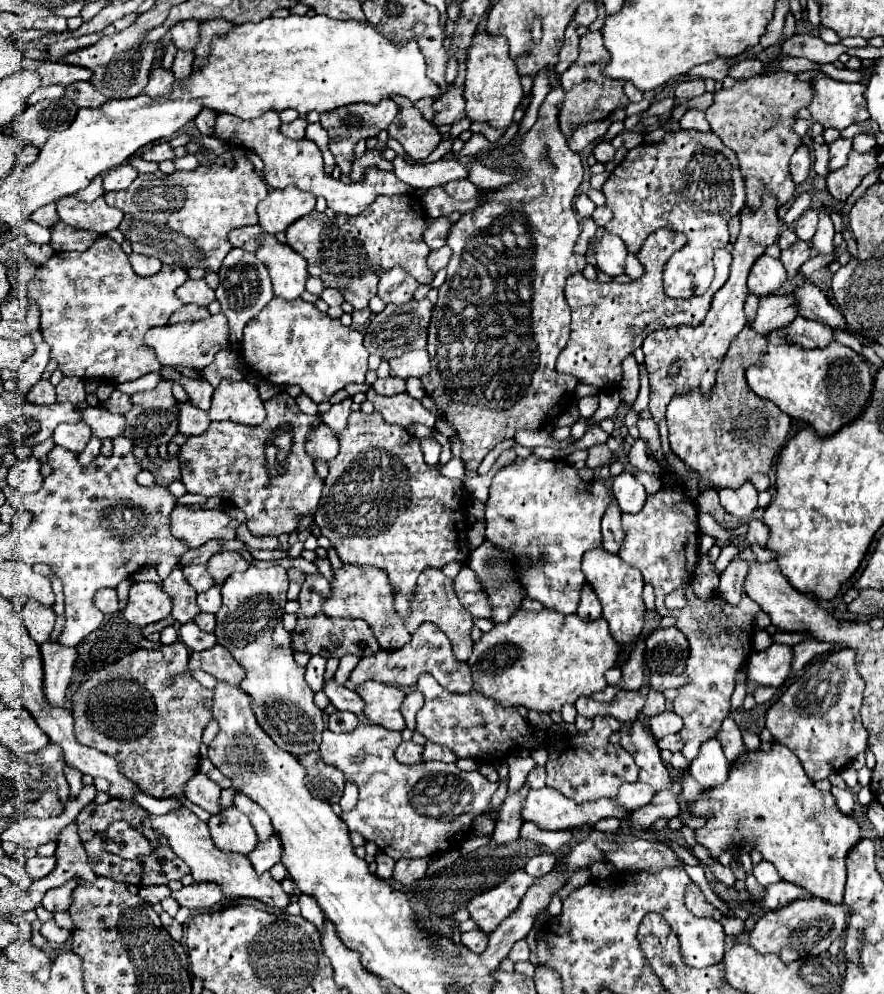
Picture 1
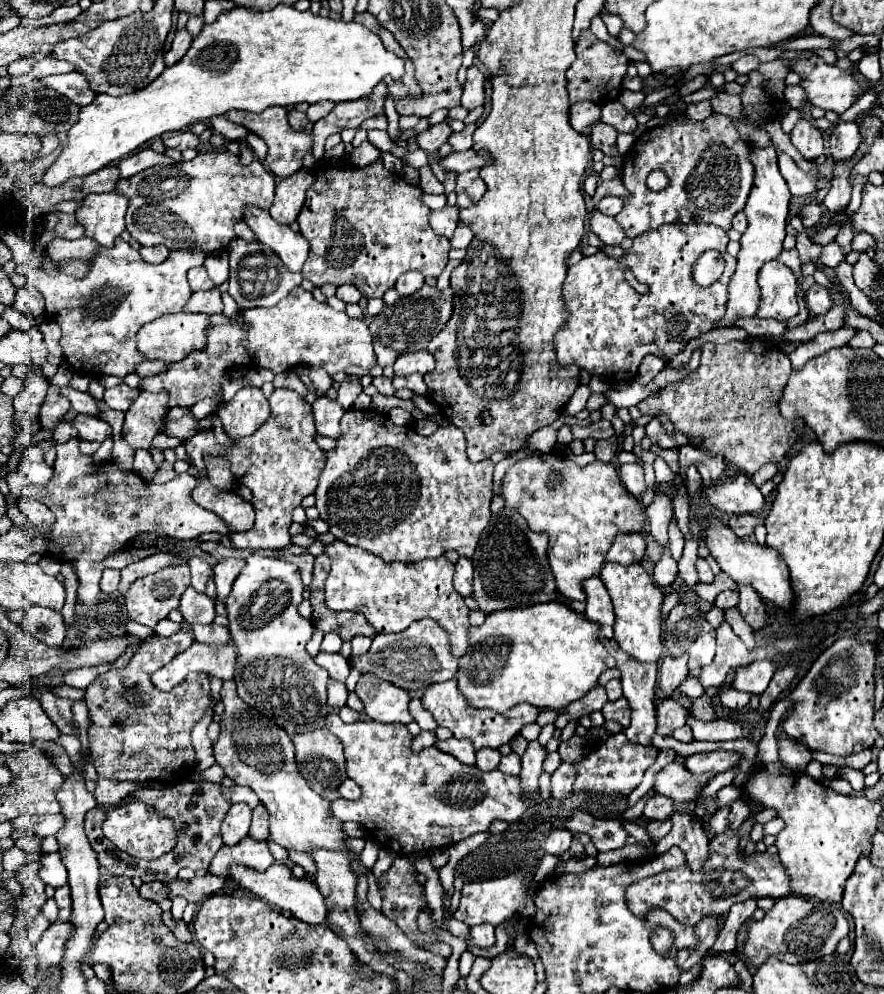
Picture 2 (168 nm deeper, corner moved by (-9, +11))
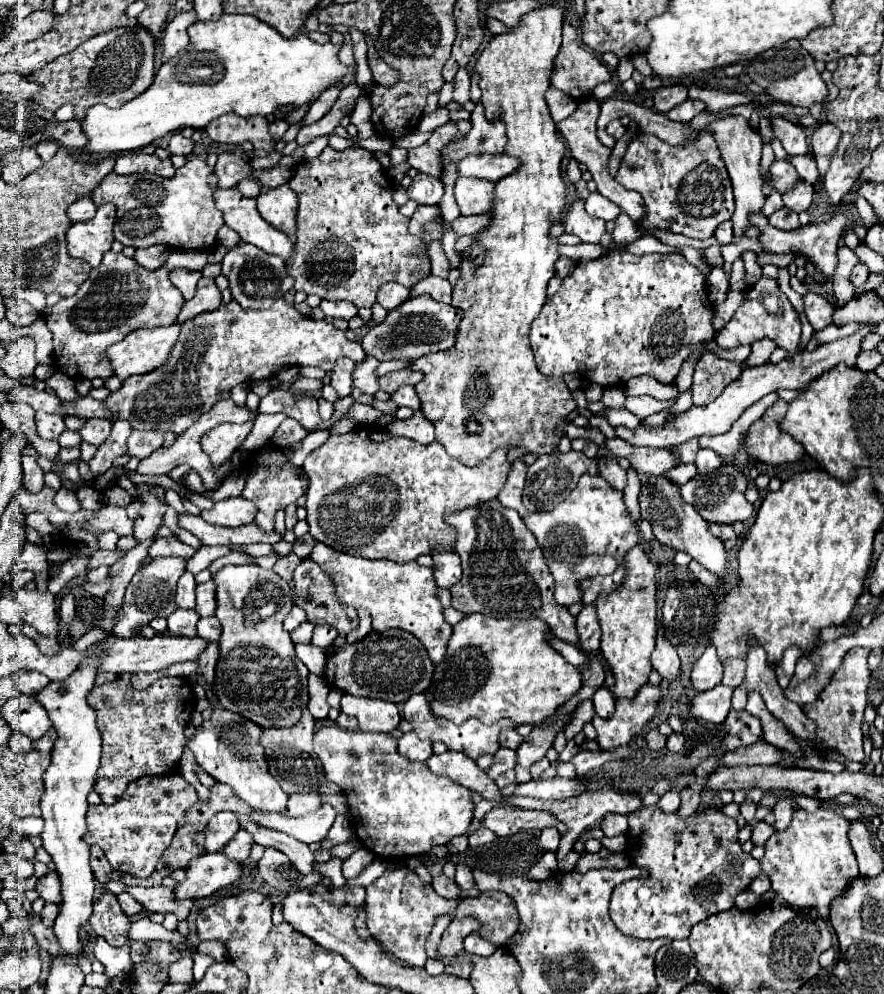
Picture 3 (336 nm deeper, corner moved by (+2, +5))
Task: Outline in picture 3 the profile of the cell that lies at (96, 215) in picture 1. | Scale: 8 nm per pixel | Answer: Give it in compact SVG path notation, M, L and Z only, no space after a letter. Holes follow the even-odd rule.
M102 204L96 210L96 216L86 222L72 224L66 232L68 254L86 260L92 268L100 266L104 252L110 250L114 236L112 226L116 218L114 204Z

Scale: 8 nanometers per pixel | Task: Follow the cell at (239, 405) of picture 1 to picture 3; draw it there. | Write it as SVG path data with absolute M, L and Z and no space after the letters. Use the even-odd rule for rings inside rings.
M254 418L244 422L244 424L222 424L210 430L202 438L202 450L212 458L214 466L220 466L226 462L232 452L244 442L244 438L250 434L254 424Z

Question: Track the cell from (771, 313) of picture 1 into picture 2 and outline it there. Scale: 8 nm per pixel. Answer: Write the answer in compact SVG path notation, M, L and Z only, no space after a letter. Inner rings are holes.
M815 284L815 286L811 286L809 292L807 292L807 304L809 304L809 310L819 316L819 314L829 312L829 308L833 306L833 300L831 300L827 288Z

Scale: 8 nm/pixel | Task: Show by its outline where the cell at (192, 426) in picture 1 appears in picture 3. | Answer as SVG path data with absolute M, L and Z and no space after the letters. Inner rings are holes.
M134 430L128 438L128 454L146 458L154 450L158 450L164 444L164 432L162 430Z

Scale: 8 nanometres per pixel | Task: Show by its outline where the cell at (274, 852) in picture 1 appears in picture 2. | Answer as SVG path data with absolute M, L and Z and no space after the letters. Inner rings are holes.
M243 838L235 846L221 846L219 852L213 856L209 874L229 878L229 866L231 864L243 864L247 868L257 868L259 872L265 872L273 864L273 856L269 854L267 842L257 842L253 838Z

